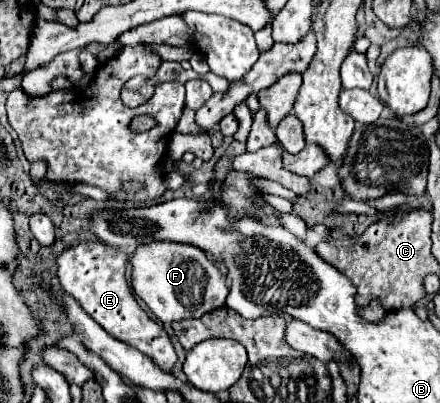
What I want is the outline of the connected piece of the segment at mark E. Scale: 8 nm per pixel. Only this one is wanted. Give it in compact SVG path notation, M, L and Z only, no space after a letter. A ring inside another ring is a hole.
M81 242L73 248L67 248L57 258L57 264L57 276L63 290L71 294L97 324L101 324L113 338L119 338L125 344L137 348L141 354L151 356L153 364L157 364L163 372L171 372L177 362L175 348L167 332L147 316L147 312L133 296L133 290L125 278L127 254L101 242Z

